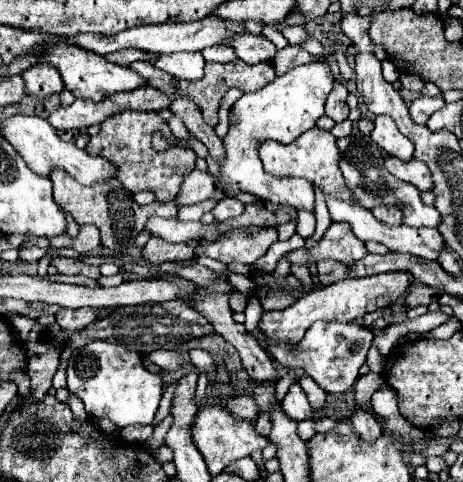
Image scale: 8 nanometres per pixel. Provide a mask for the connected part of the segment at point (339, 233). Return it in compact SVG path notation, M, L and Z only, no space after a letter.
M332 223L328 227L328 231L324 233L324 237L312 247L312 249L296 249L286 253L284 257L292 263L292 265L306 265L310 267L312 261L314 265L324 261L324 259L334 259L338 263L350 265L360 261L366 255L366 247L360 239L356 239L356 235L352 235L352 231L348 231L348 227L344 227L344 223Z

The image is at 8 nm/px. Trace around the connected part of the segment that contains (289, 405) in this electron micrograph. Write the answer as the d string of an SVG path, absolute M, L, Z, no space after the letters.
M294 383L290 387L290 391L286 393L280 407L286 413L286 417L290 417L294 421L304 421L304 419L314 417L314 411L312 411L312 407L308 405L308 399L306 399L306 393L302 391L302 387L298 383Z

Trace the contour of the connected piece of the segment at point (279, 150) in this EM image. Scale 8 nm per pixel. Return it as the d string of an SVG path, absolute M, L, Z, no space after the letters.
M312 127L310 131L302 133L290 145L282 145L276 141L262 143L260 159L264 163L264 169L276 177L304 177L304 179L312 181L312 185L318 185L324 193L332 191L332 195L340 195L340 199L352 201L352 195L348 195L348 187L344 187L344 179L338 169L340 155L336 151L336 139L330 131Z

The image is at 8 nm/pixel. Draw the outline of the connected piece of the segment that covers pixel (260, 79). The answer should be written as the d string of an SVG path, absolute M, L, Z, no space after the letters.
M238 61L238 63L206 63L204 67L206 75L204 79L200 81L178 81L178 91L184 91L190 99L196 99L198 107L202 109L202 115L204 115L204 121L208 121L212 127L216 127L218 123L218 107L220 107L220 99L224 97L224 93L230 89L230 87L238 87L242 89L244 93L250 93L250 91L258 91L262 89L264 85L268 85L274 77L276 77L276 71L274 71L274 65L270 63L256 63L256 65L248 65L244 61Z

